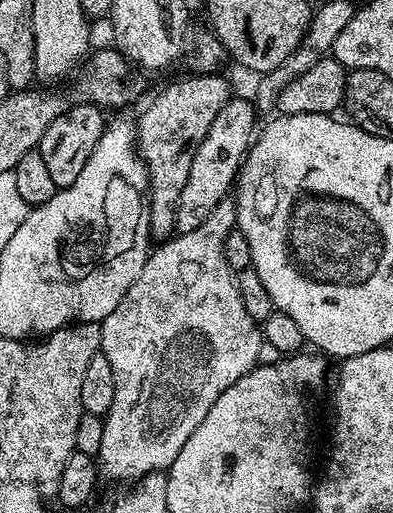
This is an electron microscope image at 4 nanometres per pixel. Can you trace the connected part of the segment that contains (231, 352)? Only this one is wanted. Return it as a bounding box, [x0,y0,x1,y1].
[97,200,262,484]

